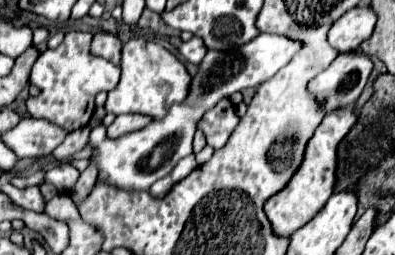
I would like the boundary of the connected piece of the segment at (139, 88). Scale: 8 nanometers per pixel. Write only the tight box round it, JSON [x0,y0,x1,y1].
[105,38,191,118]

